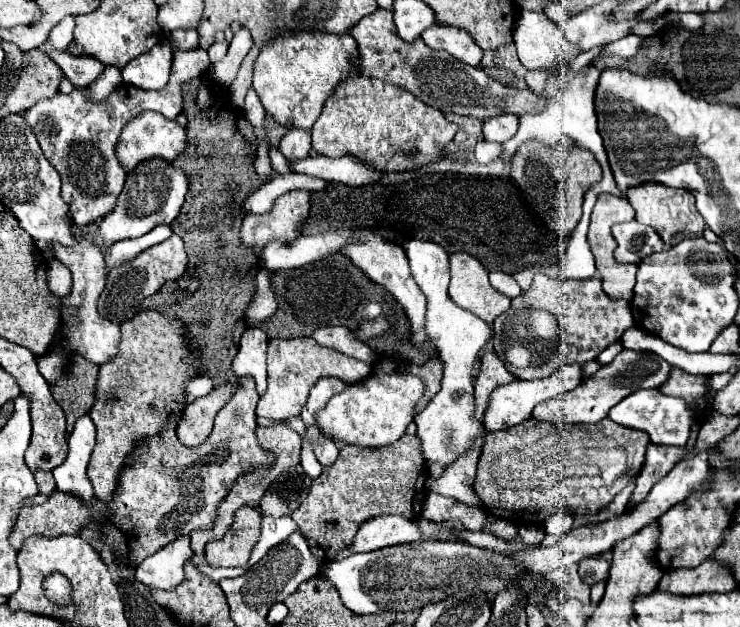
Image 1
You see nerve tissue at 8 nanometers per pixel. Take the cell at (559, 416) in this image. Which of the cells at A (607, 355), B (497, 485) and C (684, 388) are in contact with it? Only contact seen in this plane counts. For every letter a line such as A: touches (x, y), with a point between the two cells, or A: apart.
A: touches (612, 360)
B: touches (566, 423)
C: touches (667, 379)

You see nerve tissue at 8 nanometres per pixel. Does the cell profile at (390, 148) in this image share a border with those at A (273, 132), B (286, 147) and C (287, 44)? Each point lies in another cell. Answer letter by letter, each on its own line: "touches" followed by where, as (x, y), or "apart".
A: apart
B: touches (310, 140)
C: touches (329, 96)

